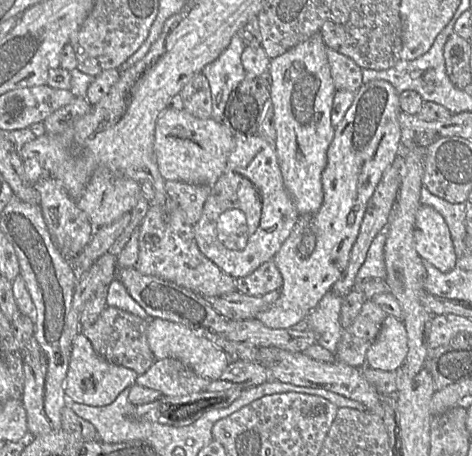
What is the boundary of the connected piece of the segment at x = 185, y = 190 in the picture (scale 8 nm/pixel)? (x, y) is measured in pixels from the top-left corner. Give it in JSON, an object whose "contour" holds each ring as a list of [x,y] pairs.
{"contour":[[[167,180],[165,192],[169,200],[182,211],[186,221],[194,226],[201,217],[204,204],[211,192],[211,186]]]}

